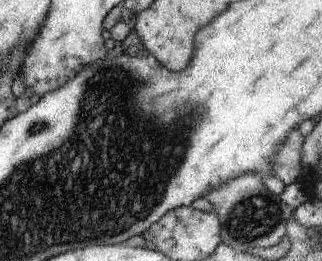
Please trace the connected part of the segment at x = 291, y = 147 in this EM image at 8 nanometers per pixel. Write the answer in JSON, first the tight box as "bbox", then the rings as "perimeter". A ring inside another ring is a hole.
{"bbox":[271,130,305,185],"perimeter":[[[293,130],[283,146],[279,146],[279,150],[275,150],[275,154],[271,156],[271,166],[273,166],[273,174],[277,178],[281,178],[286,185],[295,183],[299,178],[301,169],[301,152],[303,152],[303,140],[305,136],[299,130]]]}

